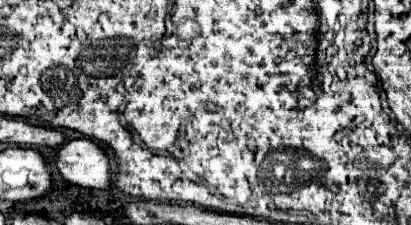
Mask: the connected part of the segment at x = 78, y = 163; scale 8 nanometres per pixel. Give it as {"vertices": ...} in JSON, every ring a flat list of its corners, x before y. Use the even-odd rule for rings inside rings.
{"vertices":[[74,139,64,143,58,149,56,167,68,183,102,191,112,187,108,155,92,139]]}

